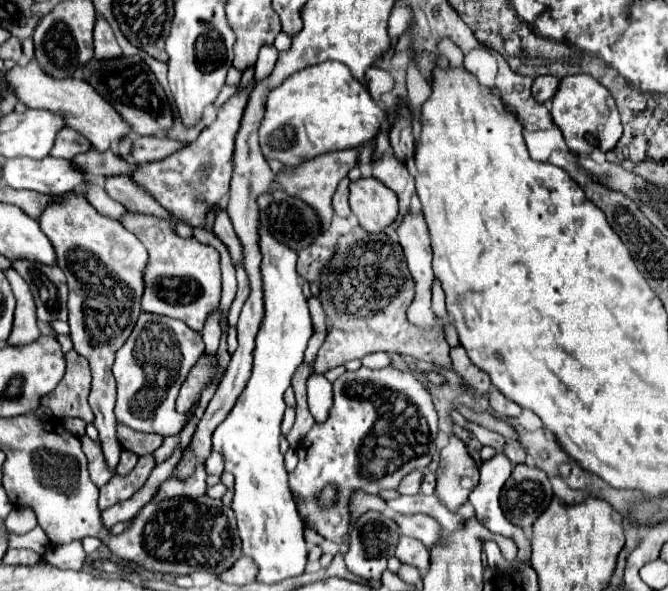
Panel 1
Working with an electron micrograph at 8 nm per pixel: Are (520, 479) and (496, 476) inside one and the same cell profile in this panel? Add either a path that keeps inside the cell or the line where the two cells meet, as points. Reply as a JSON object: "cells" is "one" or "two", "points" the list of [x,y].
{"cells":"two","points":[[513,466],[512,474],[500,495],[501,508],[504,515],[510,520],[510,523],[521,527],[528,533]]}

